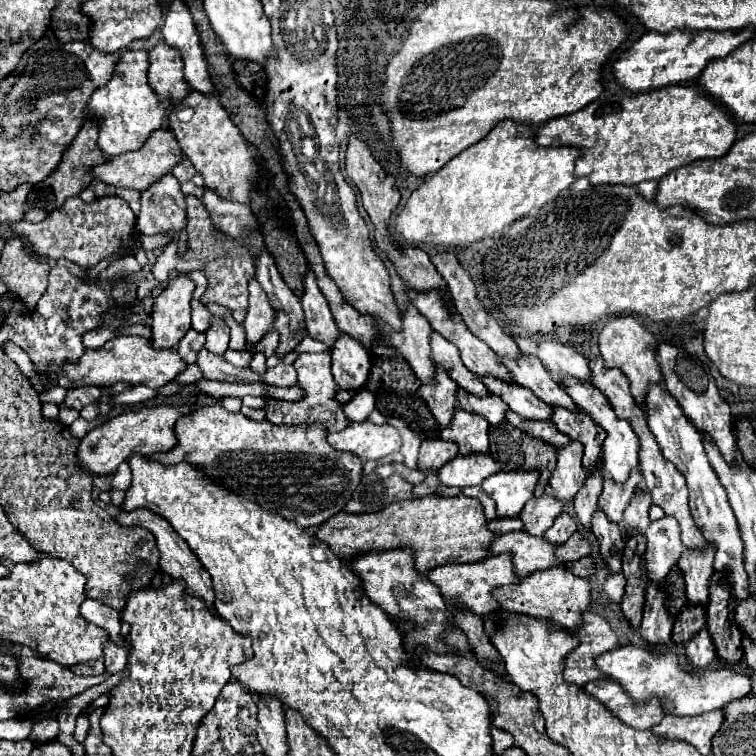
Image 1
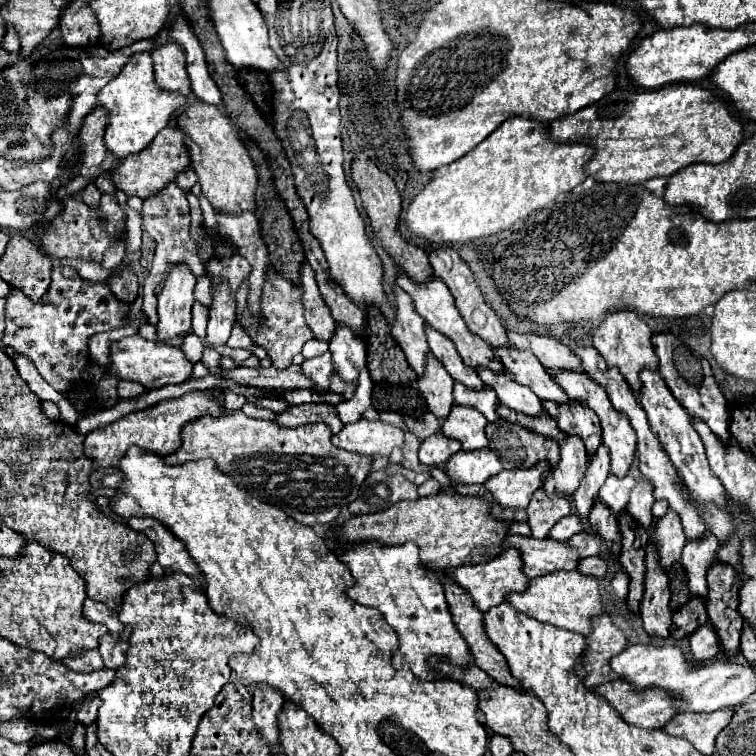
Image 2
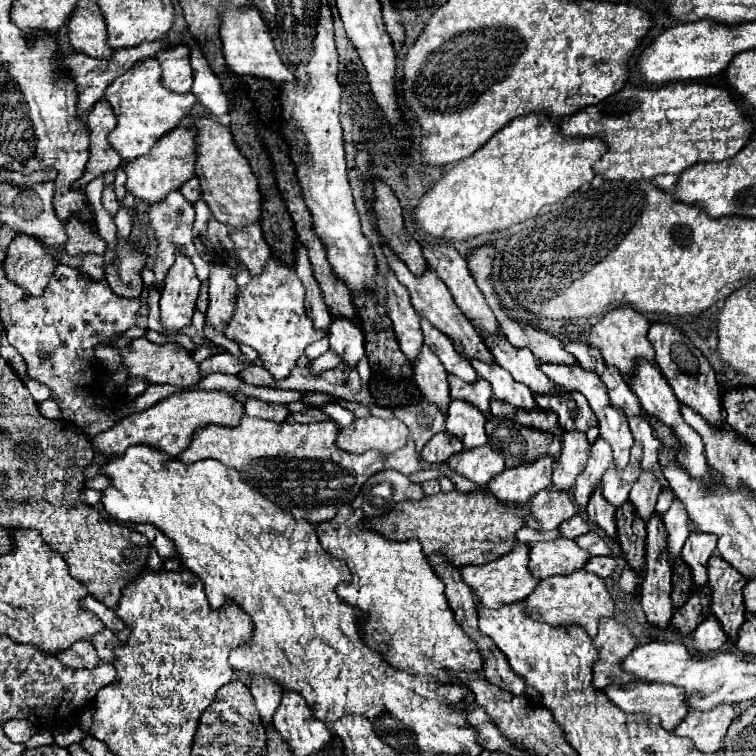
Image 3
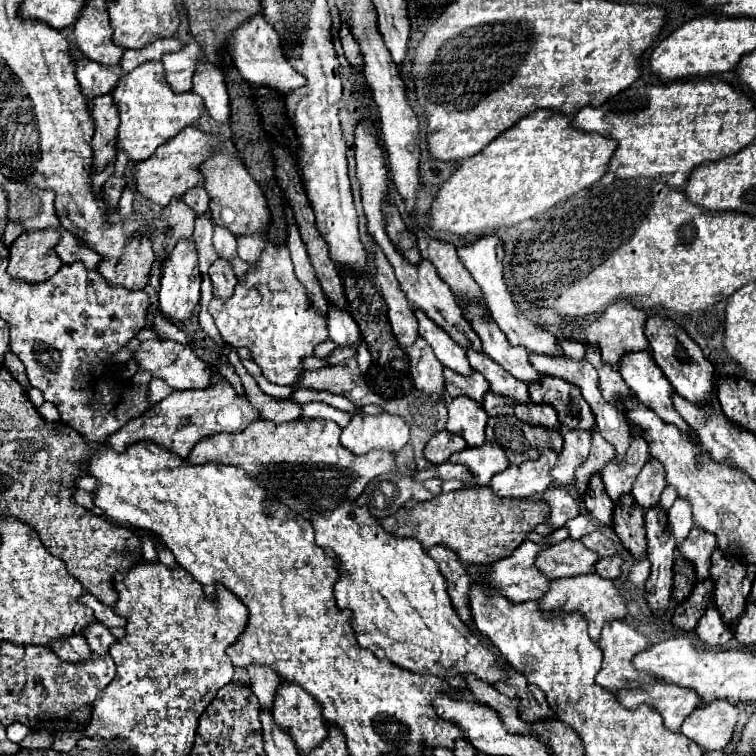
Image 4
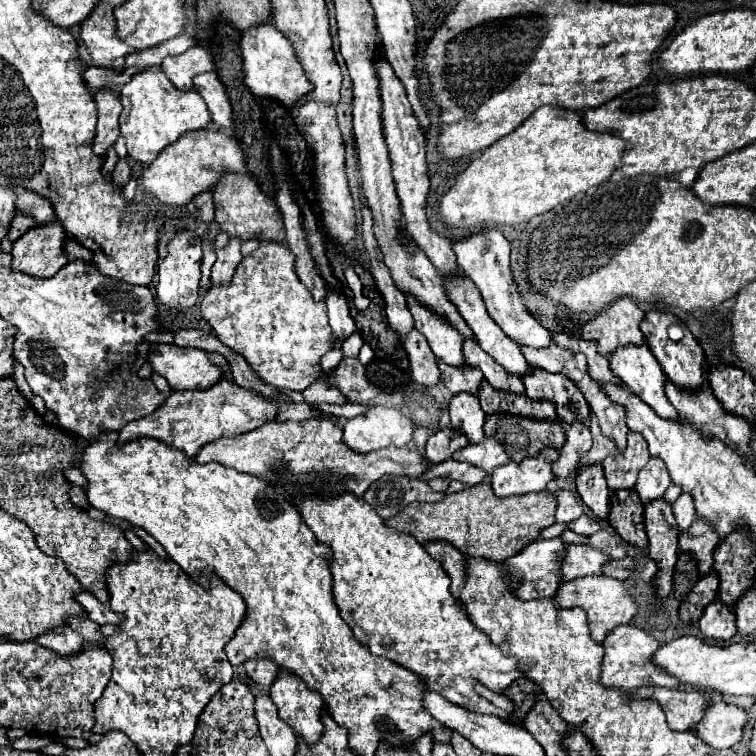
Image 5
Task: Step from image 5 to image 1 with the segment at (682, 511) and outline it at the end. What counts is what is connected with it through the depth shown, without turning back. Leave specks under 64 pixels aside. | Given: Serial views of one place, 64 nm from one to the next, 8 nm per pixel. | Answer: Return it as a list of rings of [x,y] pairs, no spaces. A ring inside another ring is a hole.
[[[664,516],[652,522],[646,530],[646,568],[650,580],[664,580],[670,568],[678,562],[680,554],[684,552],[680,540],[680,526],[674,516]]]

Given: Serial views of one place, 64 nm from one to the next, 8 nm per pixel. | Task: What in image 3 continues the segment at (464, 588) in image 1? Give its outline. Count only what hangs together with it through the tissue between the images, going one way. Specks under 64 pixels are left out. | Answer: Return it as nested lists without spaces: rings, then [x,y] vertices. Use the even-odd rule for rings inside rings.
[[[516,544],[512,548],[512,552],[508,552],[506,556],[490,562],[490,564],[482,564],[482,566],[464,566],[462,578],[468,582],[468,586],[474,590],[476,598],[486,606],[486,608],[496,608],[498,604],[512,604],[512,602],[522,602],[526,600],[534,588],[538,586],[540,578],[534,578],[530,568],[528,568],[528,554],[530,554],[530,544]]]

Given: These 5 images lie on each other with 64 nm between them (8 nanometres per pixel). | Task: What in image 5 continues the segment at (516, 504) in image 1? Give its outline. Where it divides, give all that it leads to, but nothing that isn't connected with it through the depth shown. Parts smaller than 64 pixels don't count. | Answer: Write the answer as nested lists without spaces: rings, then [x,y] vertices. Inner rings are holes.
[[[542,448],[538,456],[498,466],[492,474],[492,488],[496,496],[506,498],[514,494],[530,494],[544,490],[548,482],[554,480],[552,464],[556,458],[558,458],[556,448]]]

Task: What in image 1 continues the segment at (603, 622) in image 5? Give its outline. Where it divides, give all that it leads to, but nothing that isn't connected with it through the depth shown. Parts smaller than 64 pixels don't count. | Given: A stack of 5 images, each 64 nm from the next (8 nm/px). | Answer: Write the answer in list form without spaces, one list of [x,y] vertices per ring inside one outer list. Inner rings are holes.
[[[558,566],[556,570],[542,570],[530,574],[520,582],[520,586],[504,586],[502,590],[496,590],[496,600],[500,608],[522,612],[532,618],[554,622],[556,626],[576,630],[582,626],[582,614],[588,612],[592,606],[592,584],[590,578],[574,576],[570,570]]]

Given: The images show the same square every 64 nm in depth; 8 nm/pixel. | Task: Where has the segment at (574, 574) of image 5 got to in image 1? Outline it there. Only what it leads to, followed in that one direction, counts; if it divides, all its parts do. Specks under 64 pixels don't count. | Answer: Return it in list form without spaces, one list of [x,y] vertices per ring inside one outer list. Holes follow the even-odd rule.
[[[510,532],[510,534],[496,536],[490,552],[492,554],[510,552],[514,556],[516,574],[520,574],[520,578],[526,578],[536,570],[564,566],[564,562],[556,558],[556,548],[558,546],[546,542],[544,538],[536,538],[526,532]]]

